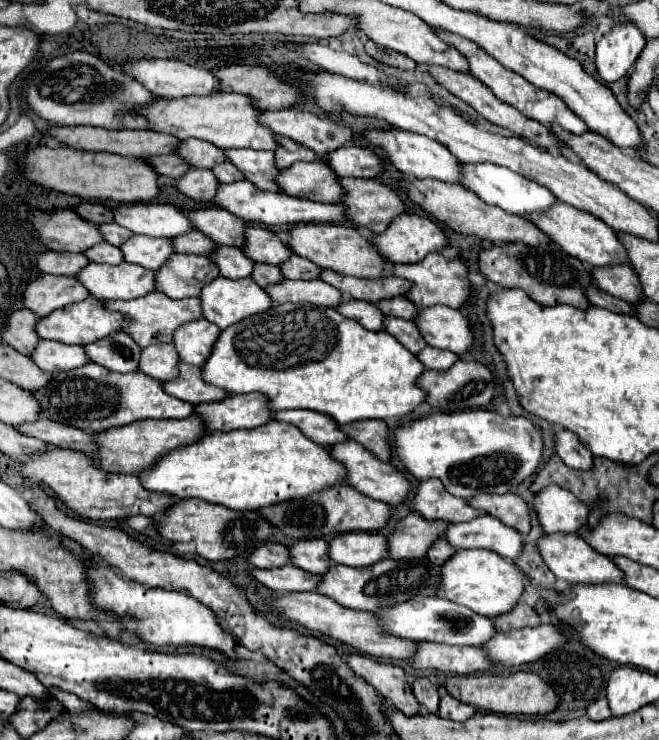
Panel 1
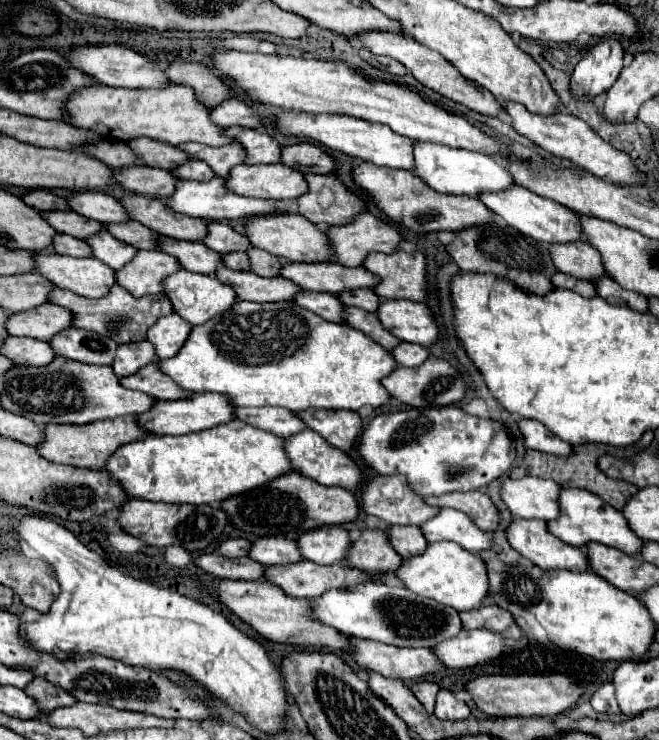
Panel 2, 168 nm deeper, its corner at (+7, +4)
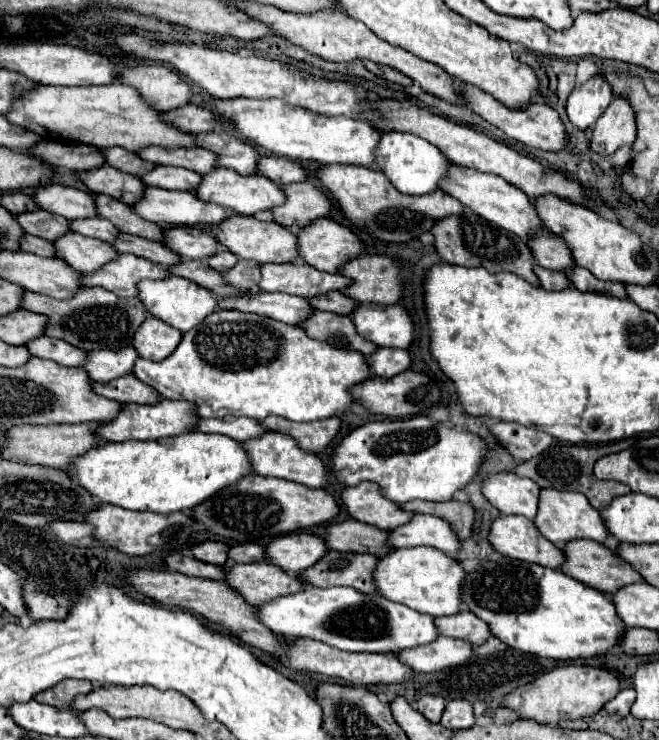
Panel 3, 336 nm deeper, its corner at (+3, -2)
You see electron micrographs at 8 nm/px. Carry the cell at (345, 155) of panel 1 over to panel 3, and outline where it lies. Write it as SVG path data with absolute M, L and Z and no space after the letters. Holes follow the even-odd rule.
M276 156L260 158L258 160L258 172L262 176L268 176L270 180L274 180L278 184L304 182L308 178L308 174L300 162L294 162L290 158L276 158Z

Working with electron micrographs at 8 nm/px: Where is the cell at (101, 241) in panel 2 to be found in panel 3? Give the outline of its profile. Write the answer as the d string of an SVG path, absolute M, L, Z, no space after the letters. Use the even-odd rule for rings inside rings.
M70 232L70 236L62 236L62 240L54 240L54 244L58 248L58 258L66 260L72 268L86 274L98 272L108 262L118 258L114 246L106 244L104 240L96 240L74 232Z

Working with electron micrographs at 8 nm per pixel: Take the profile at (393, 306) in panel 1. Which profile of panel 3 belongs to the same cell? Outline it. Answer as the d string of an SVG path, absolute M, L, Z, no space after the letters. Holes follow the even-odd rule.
M328 292L326 296L316 296L310 298L310 304L316 310L326 310L326 312L336 312L336 314L352 314L356 310L356 300L342 292Z

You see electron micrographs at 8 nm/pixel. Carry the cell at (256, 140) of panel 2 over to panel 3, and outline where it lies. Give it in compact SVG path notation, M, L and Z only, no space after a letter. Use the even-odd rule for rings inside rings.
M226 132L198 134L196 140L198 140L198 146L208 148L220 156L218 166L232 168L242 176L256 174L260 154L246 140L240 140L234 134L226 134Z

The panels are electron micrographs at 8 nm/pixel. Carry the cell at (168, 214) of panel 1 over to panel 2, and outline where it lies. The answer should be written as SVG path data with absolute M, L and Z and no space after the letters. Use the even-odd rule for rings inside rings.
M92 190L76 192L76 194L70 194L66 202L72 212L78 212L80 216L102 222L102 224L130 220L122 204L104 192L92 192Z

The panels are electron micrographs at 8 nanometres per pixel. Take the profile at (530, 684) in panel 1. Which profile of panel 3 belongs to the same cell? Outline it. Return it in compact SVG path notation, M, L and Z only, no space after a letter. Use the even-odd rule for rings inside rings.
M558 666L546 676L536 678L530 684L518 686L514 692L502 698L502 706L516 712L520 718L532 718L542 724L554 724L560 720L576 720L596 714L606 700L612 700L620 690L618 678L602 668L592 666Z

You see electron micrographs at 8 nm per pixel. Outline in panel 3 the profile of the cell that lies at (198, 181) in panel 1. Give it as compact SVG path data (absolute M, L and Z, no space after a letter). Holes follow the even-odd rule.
M112 166L90 170L86 176L82 176L82 182L92 192L112 196L126 204L136 204L138 200L142 200L144 190L146 190L146 184L138 176L120 172L118 168L112 168Z

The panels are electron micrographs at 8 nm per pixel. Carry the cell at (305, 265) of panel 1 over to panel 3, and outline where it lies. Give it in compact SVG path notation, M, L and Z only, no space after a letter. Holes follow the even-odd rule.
M238 260L238 264L230 268L230 272L226 272L224 276L226 276L226 282L244 290L256 290L262 278L260 264L256 264L254 260Z

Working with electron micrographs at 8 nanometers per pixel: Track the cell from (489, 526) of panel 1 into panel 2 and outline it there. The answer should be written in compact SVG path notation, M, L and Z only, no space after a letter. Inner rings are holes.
M442 508L434 518L426 520L420 530L428 542L450 540L470 552L486 550L492 542L490 532L482 532L466 514L450 508Z

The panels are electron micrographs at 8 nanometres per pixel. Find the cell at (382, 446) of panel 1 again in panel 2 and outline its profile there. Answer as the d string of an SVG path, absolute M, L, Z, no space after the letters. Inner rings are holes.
M304 410L296 414L306 428L318 432L328 444L350 452L360 434L362 420L350 410Z

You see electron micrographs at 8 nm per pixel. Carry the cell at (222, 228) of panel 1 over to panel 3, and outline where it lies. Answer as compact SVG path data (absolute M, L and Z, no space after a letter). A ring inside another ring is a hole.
M96 194L94 200L98 204L98 214L110 220L120 232L142 236L156 242L164 238L164 228L158 224L150 224L150 220L144 220L142 216L138 216L130 204L114 200L106 194Z

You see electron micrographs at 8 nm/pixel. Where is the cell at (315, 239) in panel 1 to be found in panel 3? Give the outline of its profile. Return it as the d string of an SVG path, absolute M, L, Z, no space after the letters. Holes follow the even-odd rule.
M232 214L228 216L228 220L224 220L222 224L218 224L220 232L216 234L218 242L222 246L226 246L230 252L234 252L238 258L246 258L246 260L256 260L258 264L282 264L282 262L296 262L300 260L300 252L298 252L298 236L292 234L288 228L282 228L276 222L262 222L254 216L238 216Z

